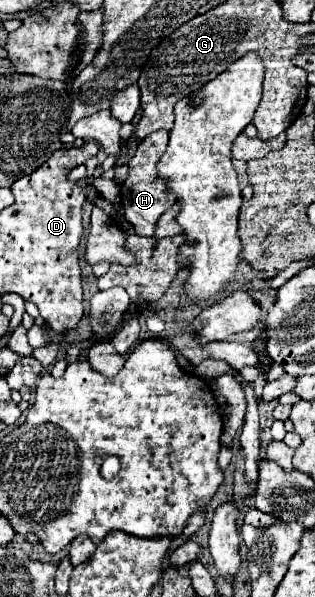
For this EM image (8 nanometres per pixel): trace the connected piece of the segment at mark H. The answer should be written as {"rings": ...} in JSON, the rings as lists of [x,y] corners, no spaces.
{"rings":[[[153,131],[153,133],[147,135],[143,141],[139,141],[139,147],[137,147],[135,155],[129,159],[129,177],[127,177],[125,183],[121,185],[125,219],[135,227],[135,233],[137,233],[137,235],[143,235],[143,237],[153,237],[157,219],[159,219],[159,217],[173,205],[173,201],[175,201],[175,197],[165,191],[163,181],[155,175],[155,165],[157,165],[157,161],[161,159],[161,155],[165,153],[167,141],[169,141],[169,133],[167,133],[167,131]]]}

